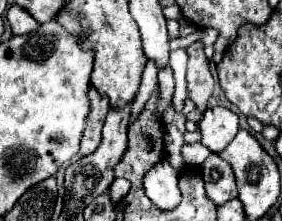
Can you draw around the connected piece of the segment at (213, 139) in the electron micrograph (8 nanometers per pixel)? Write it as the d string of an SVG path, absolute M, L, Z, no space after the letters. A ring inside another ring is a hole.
M223 106L207 108L199 124L199 130L201 142L213 152L221 152L239 130L239 116Z

